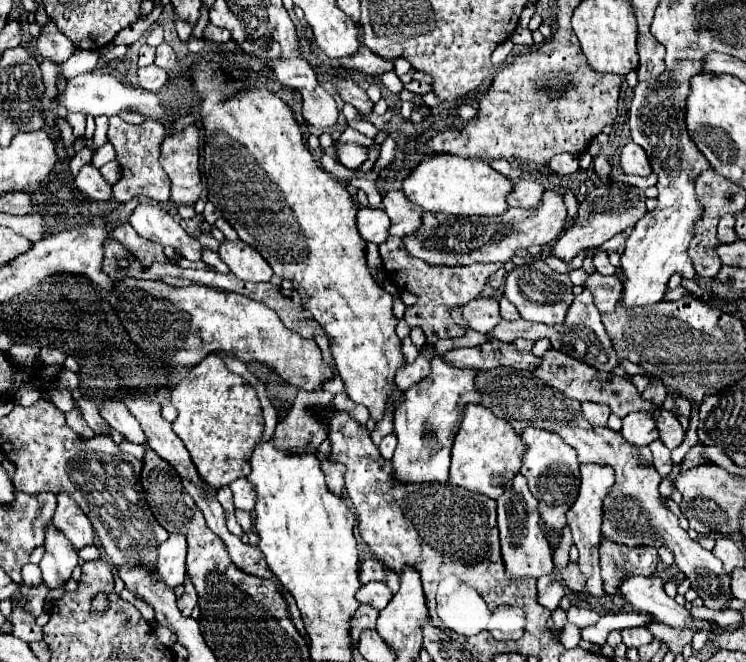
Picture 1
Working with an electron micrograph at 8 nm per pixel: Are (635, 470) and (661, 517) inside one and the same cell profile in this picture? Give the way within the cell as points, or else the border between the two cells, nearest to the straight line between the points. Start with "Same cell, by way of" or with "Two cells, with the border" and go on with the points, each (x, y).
Same cell, by way of (633, 475)

